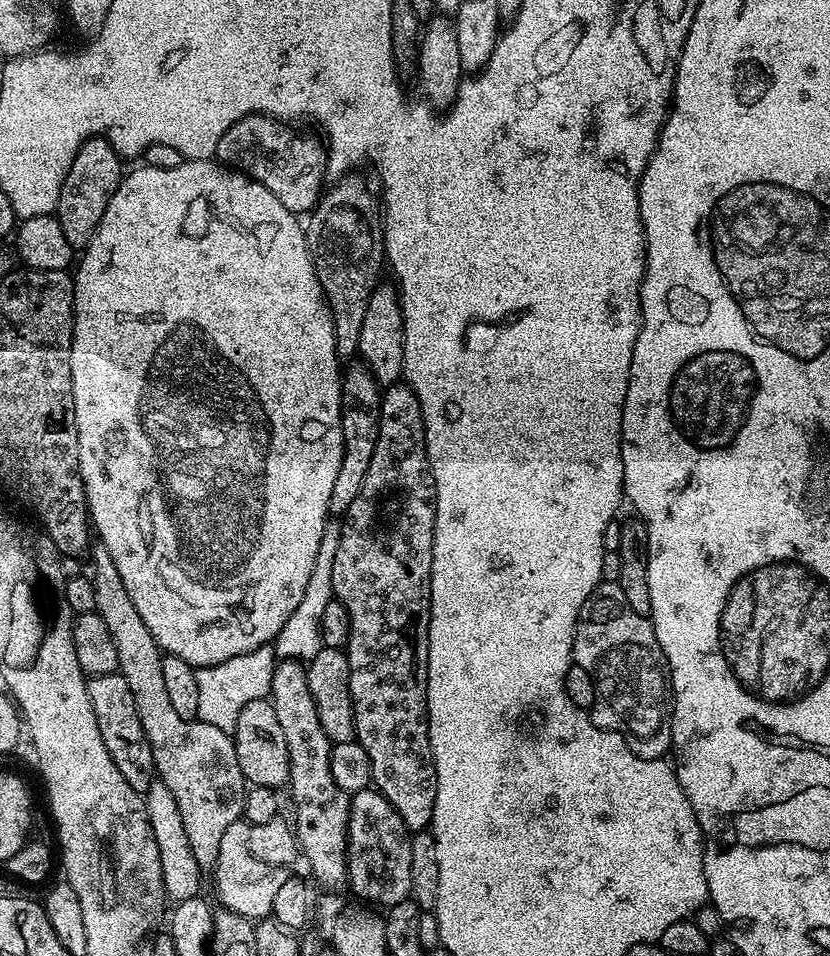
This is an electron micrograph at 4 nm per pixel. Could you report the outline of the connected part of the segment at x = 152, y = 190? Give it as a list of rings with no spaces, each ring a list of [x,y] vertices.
[[[215,159],[185,160],[183,164],[174,166],[174,170],[158,170],[147,166],[139,166],[132,173],[121,179],[118,190],[114,190],[114,198],[110,198],[110,206],[106,206],[106,214],[102,214],[102,222],[98,222],[98,230],[94,230],[94,238],[82,250],[84,256],[75,265],[74,271],[74,312],[72,314],[72,349],[70,350],[70,374],[72,375],[72,405],[74,418],[78,426],[78,458],[80,473],[84,483],[84,493],[88,499],[88,515],[91,527],[100,537],[99,543],[106,546],[110,558],[114,558],[114,566],[118,566],[118,578],[122,578],[122,586],[126,586],[126,594],[130,594],[130,602],[134,602],[134,610],[138,610],[142,622],[146,622],[146,630],[154,634],[154,642],[161,653],[182,658],[182,662],[191,668],[214,666],[218,662],[226,662],[226,658],[238,658],[238,654],[246,654],[263,644],[272,644],[278,630],[286,624],[286,618],[294,614],[298,602],[302,602],[302,594],[306,594],[306,582],[310,582],[310,574],[318,558],[318,546],[322,546],[322,534],[326,522],[330,519],[330,493],[334,481],[338,479],[338,469],[342,466],[344,443],[342,442],[342,410],[340,409],[340,382],[342,379],[342,360],[336,355],[336,339],[334,338],[334,322],[328,300],[324,297],[322,286],[318,282],[316,267],[308,249],[308,238],[305,229],[298,221],[297,213],[286,210],[266,186],[229,168]]]

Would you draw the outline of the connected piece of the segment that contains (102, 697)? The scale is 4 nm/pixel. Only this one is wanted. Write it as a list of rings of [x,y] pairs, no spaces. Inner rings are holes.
[[[119,671],[91,677],[88,680],[88,693],[90,706],[94,706],[94,718],[98,722],[98,734],[102,734],[102,742],[106,742],[110,758],[114,758],[114,766],[122,770],[122,778],[126,778],[126,782],[130,782],[136,792],[147,792],[157,779],[154,754],[142,730],[142,722],[138,722],[138,706],[134,706],[134,694],[130,694],[126,678]]]

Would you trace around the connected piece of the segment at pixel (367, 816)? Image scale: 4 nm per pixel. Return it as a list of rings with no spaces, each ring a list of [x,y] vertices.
[[[369,786],[350,796],[350,814],[348,815],[348,882],[347,887],[357,896],[357,901],[368,906],[379,906],[384,910],[394,907],[398,902],[412,895],[410,886],[410,846],[412,836],[402,822],[398,810],[386,802],[386,798],[375,787]]]

